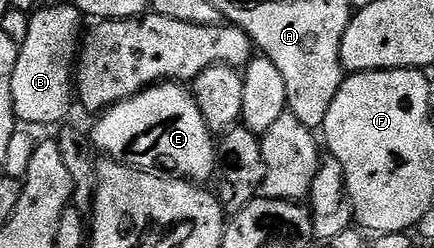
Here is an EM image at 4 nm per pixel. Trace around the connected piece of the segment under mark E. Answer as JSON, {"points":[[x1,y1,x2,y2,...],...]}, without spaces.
{"points":[[160,82,101,111,97,115,98,123,95,124,94,136,92,135,93,149,98,152,103,150,107,159,125,162,128,166,150,168,153,167,153,162,159,162,163,171,173,172,198,184,205,183,205,178,213,179,216,174,216,138,201,114,195,95,186,89,185,85,177,82]]}

